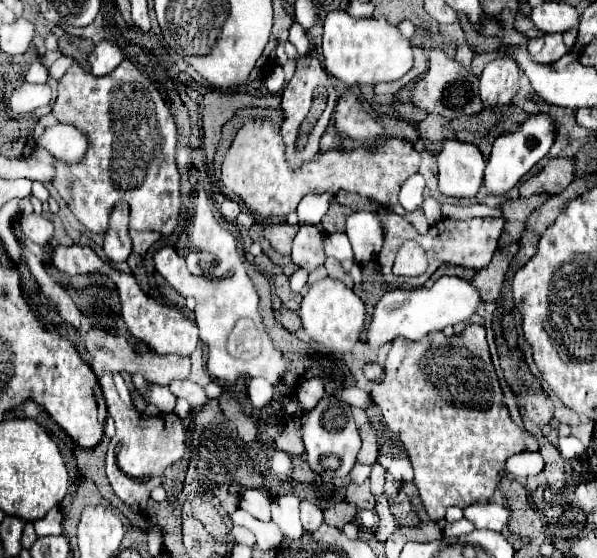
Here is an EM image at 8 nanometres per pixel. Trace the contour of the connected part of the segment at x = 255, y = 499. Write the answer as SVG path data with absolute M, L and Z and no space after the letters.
M246 489L240 495L240 503L242 504L231 515L233 524L247 527L247 514L259 521L271 521L271 503L273 500L263 489Z

